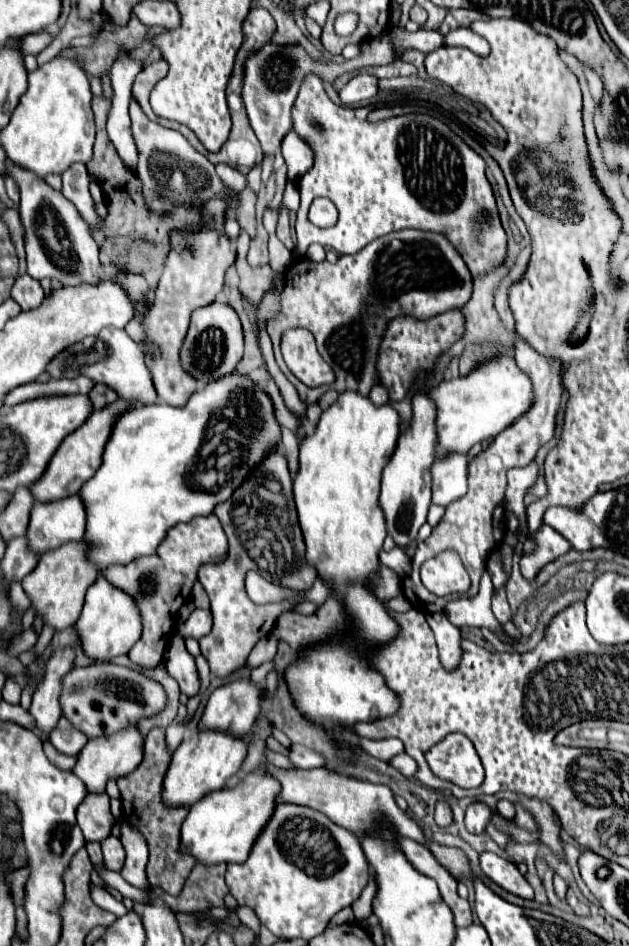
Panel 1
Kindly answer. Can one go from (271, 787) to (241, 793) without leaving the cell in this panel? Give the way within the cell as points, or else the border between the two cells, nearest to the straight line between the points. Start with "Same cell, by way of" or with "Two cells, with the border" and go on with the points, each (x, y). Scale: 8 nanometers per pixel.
Same cell, by way of (259, 795)

